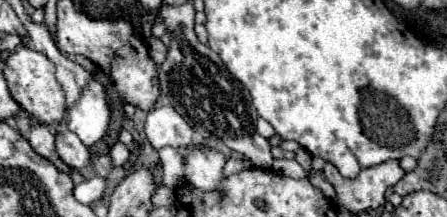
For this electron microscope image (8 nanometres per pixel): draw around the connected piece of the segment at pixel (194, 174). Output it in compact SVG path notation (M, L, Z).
M196 147L188 161L184 163L184 175L190 185L194 185L200 191L214 191L220 187L222 181L222 167L226 163L226 157L220 151Z

